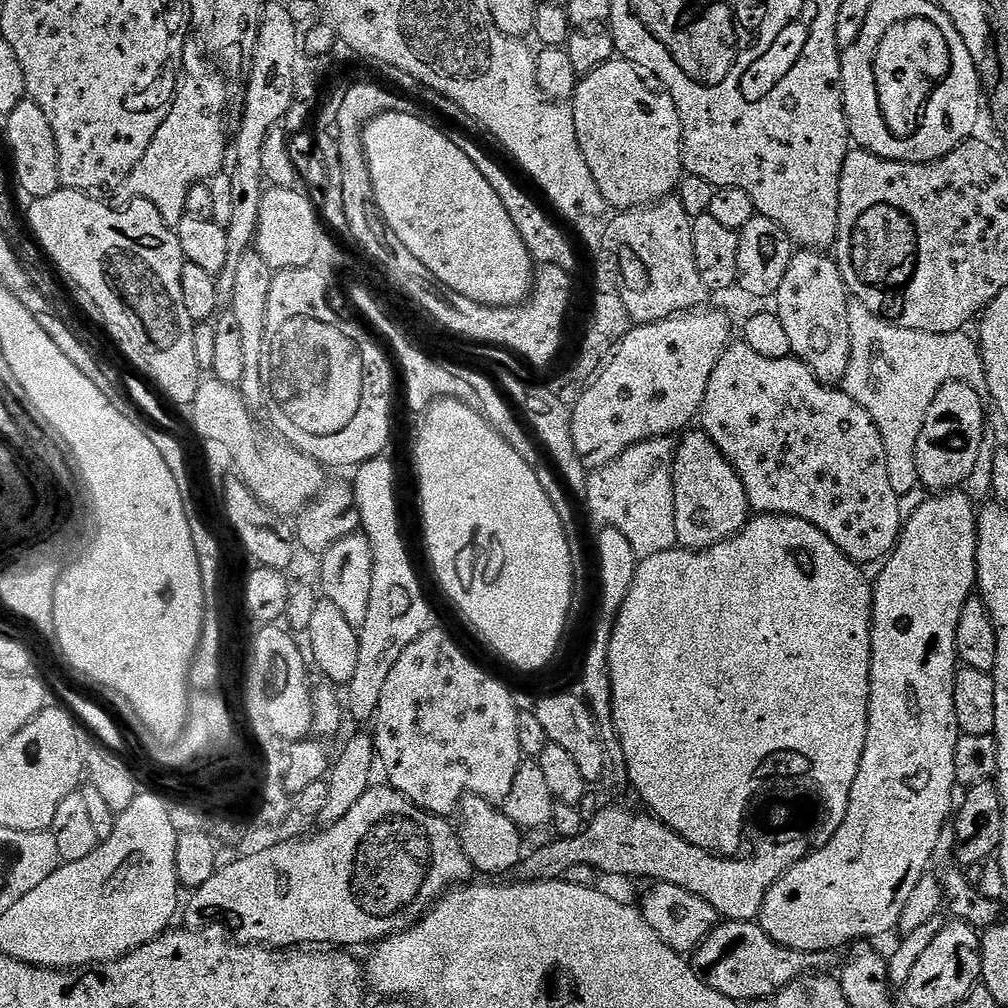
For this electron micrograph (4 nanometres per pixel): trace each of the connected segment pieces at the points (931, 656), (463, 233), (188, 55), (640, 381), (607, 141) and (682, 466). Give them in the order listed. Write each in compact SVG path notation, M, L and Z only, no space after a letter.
M949 490L943 494L933 495L933 500L920 504L912 517L903 521L900 539L896 547L883 561L884 569L880 577L874 580L872 589L872 665L870 666L870 698L868 699L868 729L866 730L866 746L862 754L862 762L858 770L858 778L854 778L854 790L850 790L848 813L842 826L833 836L827 837L815 850L808 853L803 860L792 869L779 876L774 886L764 895L764 905L760 908L758 923L766 930L766 934L774 942L784 948L797 948L800 952L832 952L843 944L868 942L871 936L884 936L895 929L902 914L902 908L917 886L919 880L929 871L928 863L940 844L940 835L944 832L944 823L949 823L954 812L952 791L957 791L956 775L954 774L954 746L958 746L958 738L962 735L958 726L958 718L954 714L954 682L958 671L956 655L956 631L958 618L962 614L962 606L967 600L973 599L976 588L976 518L977 509L972 509L972 500L963 496L963 491Z
M401 110L371 117L363 125L362 143L364 163L367 164L369 178L372 179L372 189L376 191L376 207L380 209L380 217L384 219L389 230L398 234L398 242L402 242L402 246L406 246L406 250L410 250L410 254L414 254L414 258L418 258L418 262L422 262L422 266L426 266L428 275L436 284L437 282L445 284L443 287L447 291L456 292L460 296L465 296L466 299L472 299L474 302L485 304L487 307L510 307L525 303L529 299L534 288L532 256L527 252L526 246L519 238L519 232L515 229L514 222L510 220L506 208L502 206L498 194L494 194L494 186L490 186L490 182L486 182L486 178L482 178L478 166L474 166L474 162L470 162L470 158L466 158L466 154L462 154L460 145L455 139L452 141L446 133L439 132L434 125L427 124L426 121L419 120L416 116L411 116L407 110Z
M188 42L184 45L184 58L182 61L182 75L178 80L178 87L176 89L176 97L172 100L172 108L166 114L166 122L162 122L162 126L158 126L158 134L154 134L154 142L150 142L150 146L146 150L146 154L142 154L142 162L138 162L138 166L134 166L134 170L130 174L128 183L126 185L127 191L132 191L131 194L137 200L145 200L154 206L154 210L158 210L158 214L162 214L162 222L166 222L169 226L175 226L184 219L184 207L186 206L186 194L190 194L190 190L195 184L203 184L211 181L212 177L221 175L223 166L226 164L226 156L224 160L224 151L229 151L230 136L224 133L224 124L226 125L226 88L222 83L221 77L210 67L209 61L204 55L203 48L199 43Z
M707 308L680 312L653 324L632 326L599 375L588 384L579 400L571 405L574 450L578 450L585 469L606 466L643 440L668 438L673 435L671 432L683 433L691 425L688 423L699 417L700 407L706 398L706 386L710 386L710 374L714 374L718 358L722 358L734 340L727 314L716 308Z
M613 58L583 77L577 83L576 95L570 100L582 158L586 158L586 166L590 166L594 182L598 182L605 205L612 207L613 204L616 210L642 208L671 197L677 191L682 175L684 139L678 110L667 92L652 89L647 82L635 64L623 58Z
M702 430L692 431L679 437L672 454L674 526L679 547L699 550L740 532L750 519L750 509L746 490L722 450Z

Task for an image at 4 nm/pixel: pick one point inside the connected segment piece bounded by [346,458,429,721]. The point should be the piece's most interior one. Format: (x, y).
(398, 615)

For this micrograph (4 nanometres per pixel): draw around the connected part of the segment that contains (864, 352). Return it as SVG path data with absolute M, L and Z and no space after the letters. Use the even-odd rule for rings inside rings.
M855 298L848 301L848 325L850 366L846 366L842 391L861 404L874 426L878 426L882 446L886 446L886 474L890 474L890 486L897 496L907 498L920 484L914 426L924 423L934 394L950 382L962 382L981 394L988 391L980 345L964 330L946 334L906 330L880 319Z

